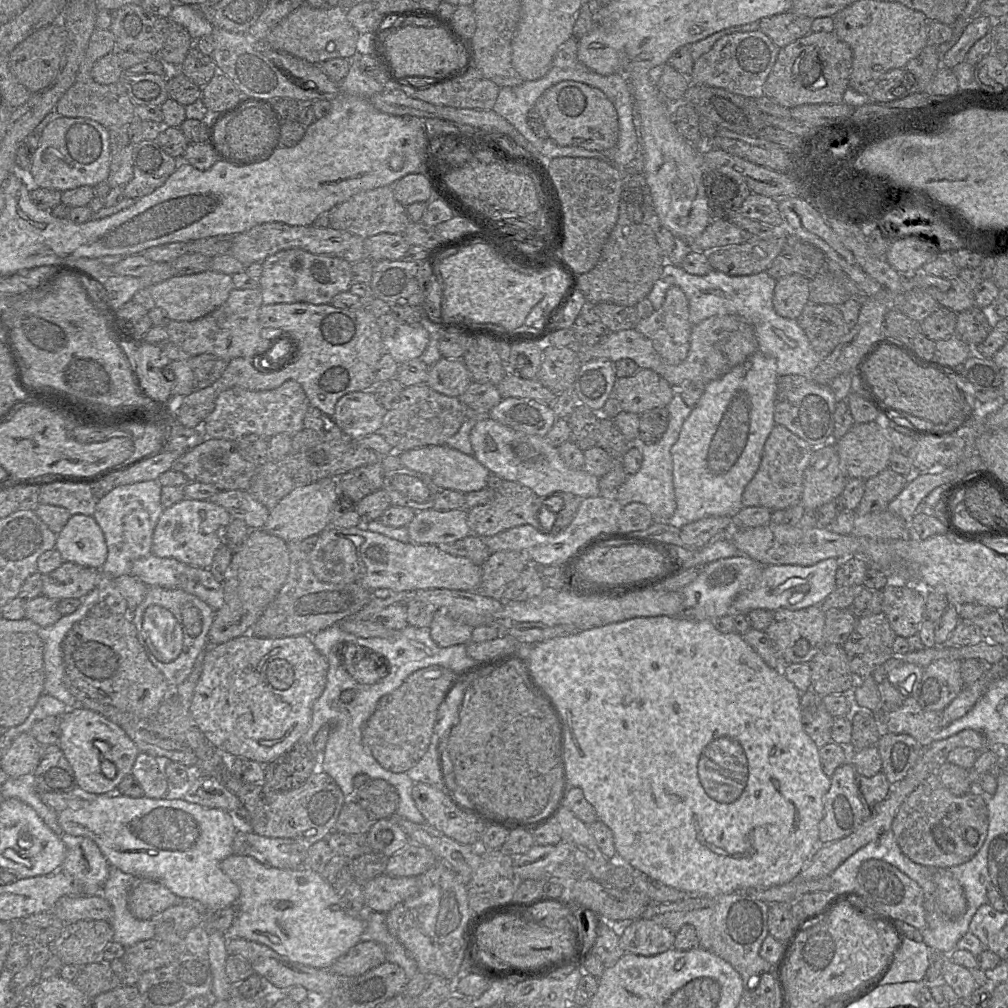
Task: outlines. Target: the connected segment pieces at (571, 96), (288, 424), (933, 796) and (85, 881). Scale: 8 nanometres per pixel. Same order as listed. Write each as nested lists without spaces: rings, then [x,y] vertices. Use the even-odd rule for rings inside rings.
[[[561,81],[547,89],[537,99],[534,108],[541,116],[549,138],[559,146],[605,151],[613,148],[618,142],[617,111],[600,89],[582,82]]]
[[[295,380],[285,381],[281,386],[265,391],[232,387],[218,395],[214,410],[204,419],[201,427],[207,438],[232,441],[246,434],[267,438],[281,433],[294,436],[304,428],[304,417],[309,407],[303,387]]]
[[[937,773],[928,776],[902,803],[892,822],[891,830],[903,852],[913,862],[926,867],[948,868],[969,861],[982,847],[988,833],[987,802],[991,795],[973,790],[964,796],[953,795],[940,781]]]
[[[62,834],[66,856],[61,869],[81,886],[86,895],[100,894],[108,877],[110,864],[90,838]]]

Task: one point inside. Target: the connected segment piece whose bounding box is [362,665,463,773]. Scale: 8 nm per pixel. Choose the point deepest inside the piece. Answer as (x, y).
(398, 734)

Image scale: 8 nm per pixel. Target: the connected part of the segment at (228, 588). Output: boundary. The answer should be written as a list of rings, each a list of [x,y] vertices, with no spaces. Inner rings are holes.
[[[264,529],[251,530],[240,549],[233,553],[226,570],[224,604],[215,612],[208,634],[208,648],[248,634],[285,584],[289,568],[288,544]]]

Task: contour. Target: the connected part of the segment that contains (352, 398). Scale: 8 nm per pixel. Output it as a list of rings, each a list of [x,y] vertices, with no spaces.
[[[360,390],[342,396],[333,417],[346,437],[359,439],[378,433],[385,413],[373,390]]]

